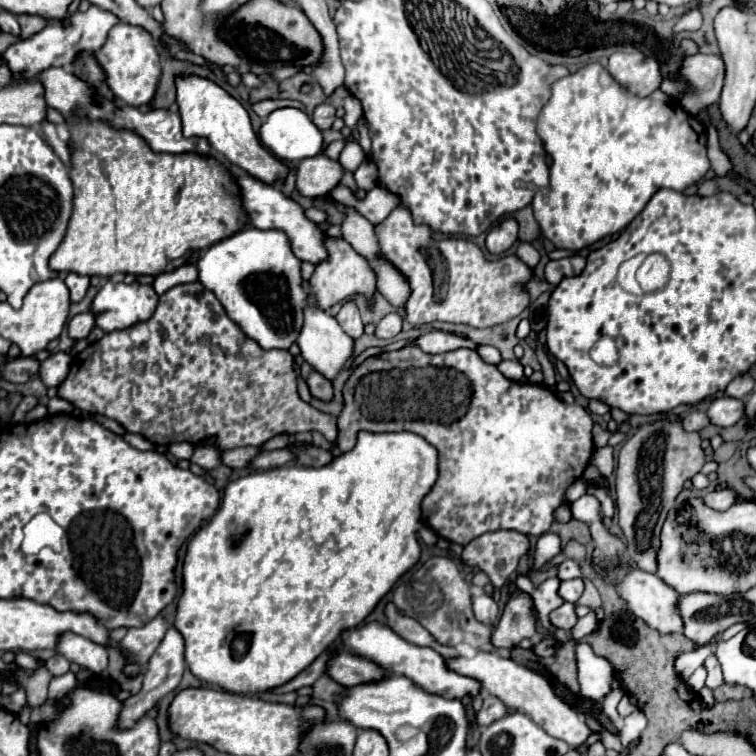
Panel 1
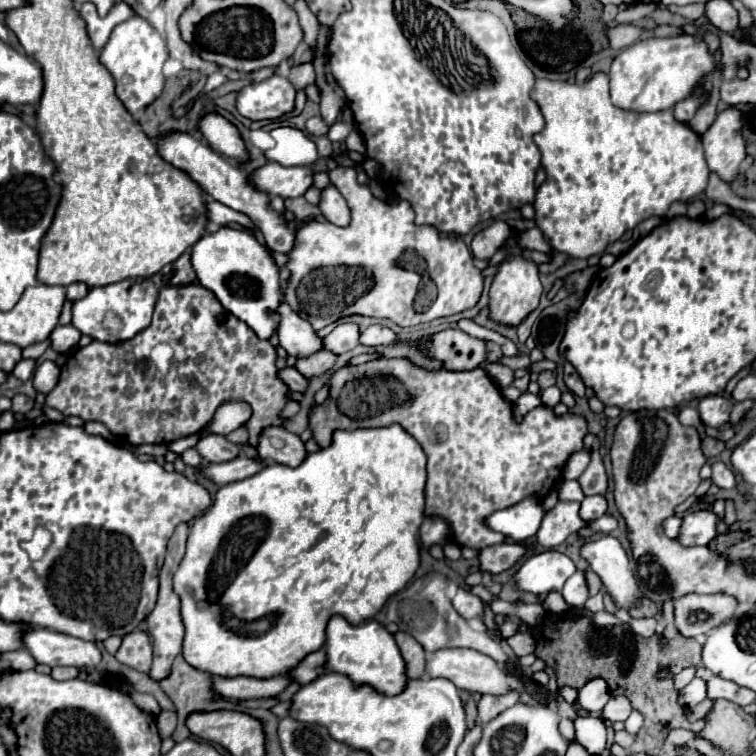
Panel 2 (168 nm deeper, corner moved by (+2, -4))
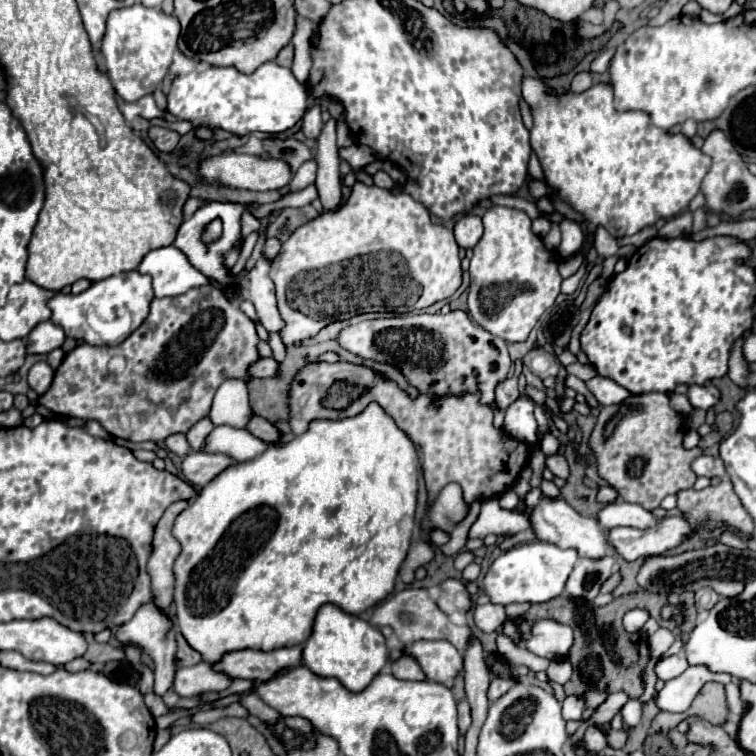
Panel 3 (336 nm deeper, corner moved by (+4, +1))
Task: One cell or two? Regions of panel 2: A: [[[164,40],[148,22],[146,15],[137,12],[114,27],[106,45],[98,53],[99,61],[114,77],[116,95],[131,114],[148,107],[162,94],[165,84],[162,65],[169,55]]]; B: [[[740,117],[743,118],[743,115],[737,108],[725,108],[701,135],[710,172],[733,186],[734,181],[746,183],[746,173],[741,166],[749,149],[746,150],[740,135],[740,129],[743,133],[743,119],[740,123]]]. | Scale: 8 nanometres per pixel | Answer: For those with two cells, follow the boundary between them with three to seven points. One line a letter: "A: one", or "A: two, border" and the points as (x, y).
A: one
B: one

